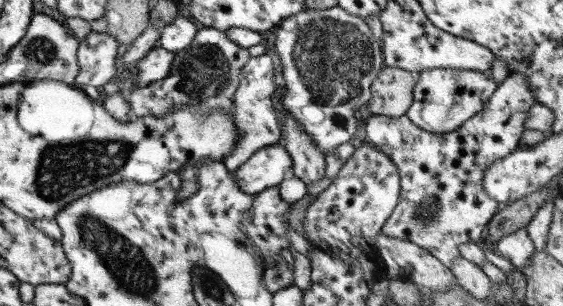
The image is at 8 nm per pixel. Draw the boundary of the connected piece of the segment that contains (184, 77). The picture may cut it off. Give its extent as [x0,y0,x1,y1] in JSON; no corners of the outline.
[126,27,249,117]

